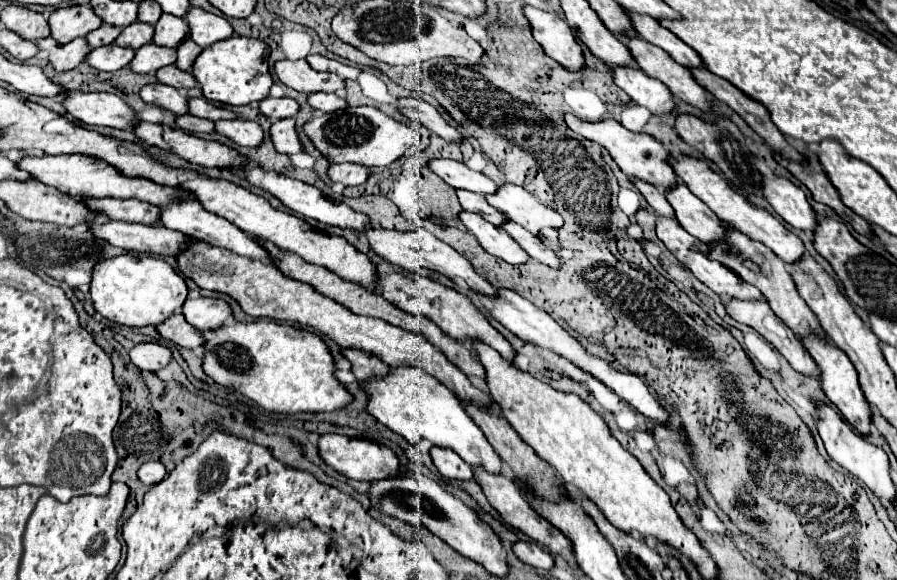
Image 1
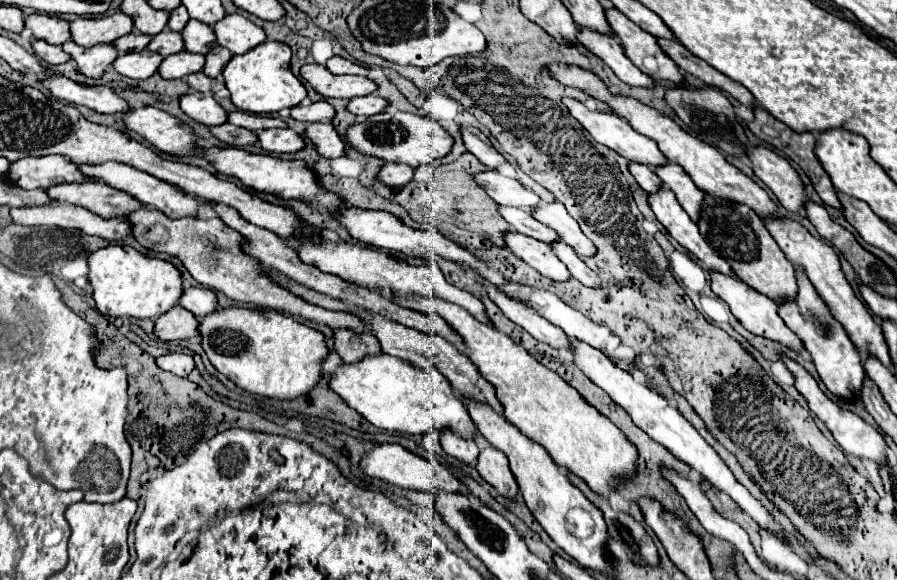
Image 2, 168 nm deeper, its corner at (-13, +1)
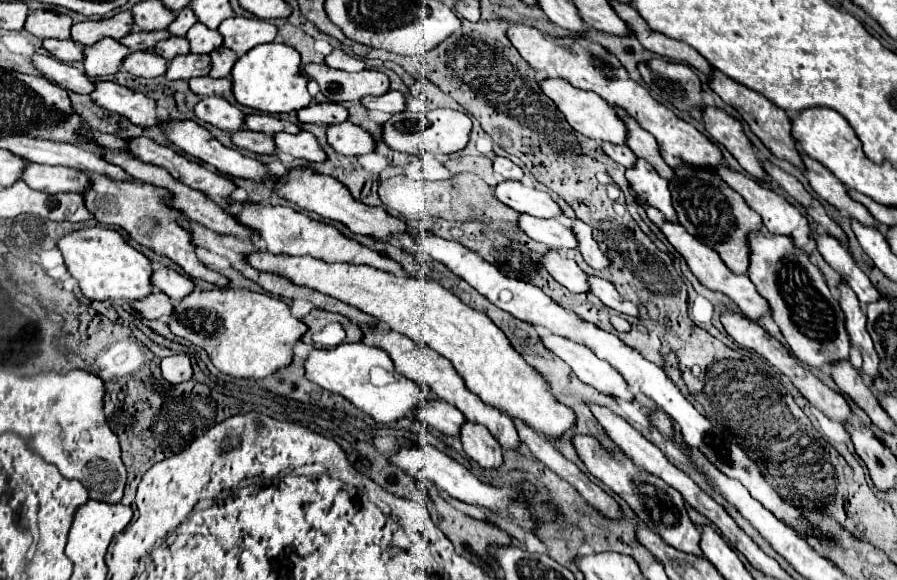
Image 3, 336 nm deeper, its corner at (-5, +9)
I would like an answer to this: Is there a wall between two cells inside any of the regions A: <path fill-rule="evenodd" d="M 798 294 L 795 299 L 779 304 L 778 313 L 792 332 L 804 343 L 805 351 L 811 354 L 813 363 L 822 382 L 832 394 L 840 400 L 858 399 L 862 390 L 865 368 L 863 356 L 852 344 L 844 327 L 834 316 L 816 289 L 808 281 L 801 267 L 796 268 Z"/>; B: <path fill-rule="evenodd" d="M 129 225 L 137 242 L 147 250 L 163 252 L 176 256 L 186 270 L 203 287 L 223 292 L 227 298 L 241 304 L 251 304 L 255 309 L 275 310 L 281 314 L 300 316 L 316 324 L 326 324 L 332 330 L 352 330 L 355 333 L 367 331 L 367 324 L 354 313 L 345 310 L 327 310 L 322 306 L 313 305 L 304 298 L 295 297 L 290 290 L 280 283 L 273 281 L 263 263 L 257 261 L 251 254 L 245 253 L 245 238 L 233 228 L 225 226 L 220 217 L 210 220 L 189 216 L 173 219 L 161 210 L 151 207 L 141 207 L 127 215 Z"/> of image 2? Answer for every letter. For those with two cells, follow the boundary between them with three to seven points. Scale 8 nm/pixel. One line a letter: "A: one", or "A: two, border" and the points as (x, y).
A: one
B: one

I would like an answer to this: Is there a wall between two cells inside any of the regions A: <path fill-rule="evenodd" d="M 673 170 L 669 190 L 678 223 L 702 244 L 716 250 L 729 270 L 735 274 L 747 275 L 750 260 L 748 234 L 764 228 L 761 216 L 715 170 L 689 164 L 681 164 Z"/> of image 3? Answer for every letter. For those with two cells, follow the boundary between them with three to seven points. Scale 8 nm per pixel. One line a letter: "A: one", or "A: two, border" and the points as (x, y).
A: one

